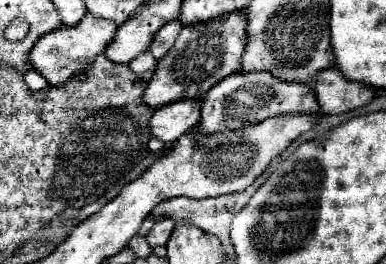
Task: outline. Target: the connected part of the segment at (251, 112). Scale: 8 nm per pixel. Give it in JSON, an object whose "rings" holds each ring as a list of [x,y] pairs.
{"rings":[[[237,72],[229,78],[223,78],[205,98],[201,100],[201,120],[193,128],[193,132],[201,136],[209,136],[213,132],[239,130],[241,126],[251,126],[271,116],[281,114],[315,114],[319,112],[315,92],[297,82],[281,82],[279,78],[267,72]]]}

